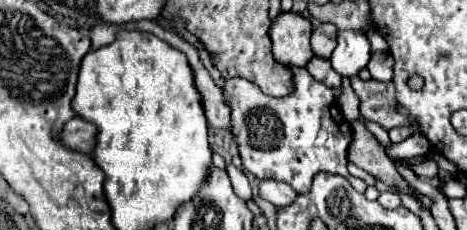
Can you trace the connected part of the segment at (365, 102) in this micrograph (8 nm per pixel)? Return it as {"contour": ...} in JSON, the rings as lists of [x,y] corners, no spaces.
{"contour":[[[352,77],[352,89],[360,97],[360,113],[364,119],[380,123],[384,129],[410,125],[410,117],[398,111],[398,103],[394,101],[394,83],[380,83],[374,79],[362,81],[360,77]]]}

